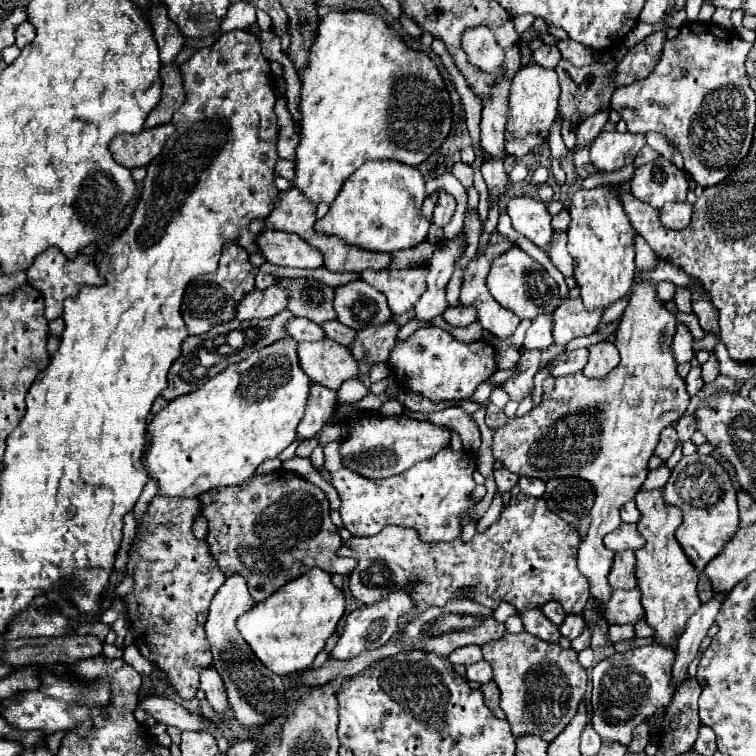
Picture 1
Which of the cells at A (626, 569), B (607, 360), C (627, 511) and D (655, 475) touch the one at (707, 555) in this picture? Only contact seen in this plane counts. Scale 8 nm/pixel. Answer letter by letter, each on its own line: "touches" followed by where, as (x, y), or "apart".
A: apart
B: apart
C: apart
D: touches (667, 479)

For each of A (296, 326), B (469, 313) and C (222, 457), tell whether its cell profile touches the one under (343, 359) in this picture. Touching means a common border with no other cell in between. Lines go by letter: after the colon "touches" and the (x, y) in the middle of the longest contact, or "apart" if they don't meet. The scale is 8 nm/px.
A: touches (312, 341)
B: apart
C: touches (301, 366)

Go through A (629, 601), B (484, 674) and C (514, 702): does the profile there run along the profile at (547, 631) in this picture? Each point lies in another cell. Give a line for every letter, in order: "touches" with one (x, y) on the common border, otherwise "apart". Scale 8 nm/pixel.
A: apart
B: apart
C: touches (540, 638)

